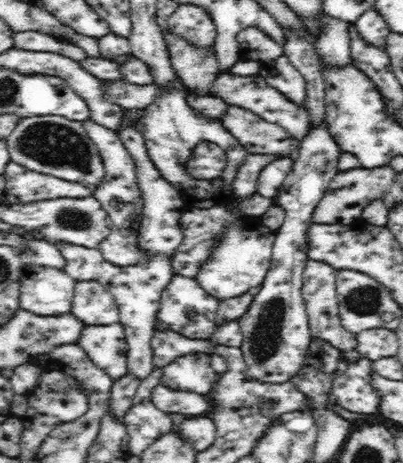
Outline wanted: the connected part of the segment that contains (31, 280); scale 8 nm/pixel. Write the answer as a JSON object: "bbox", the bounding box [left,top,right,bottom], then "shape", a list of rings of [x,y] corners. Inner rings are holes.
{"bbox":[19,265,75,316],"shape":[[[23,265],[19,272],[19,306],[40,316],[71,312],[75,281],[66,271]]]}

